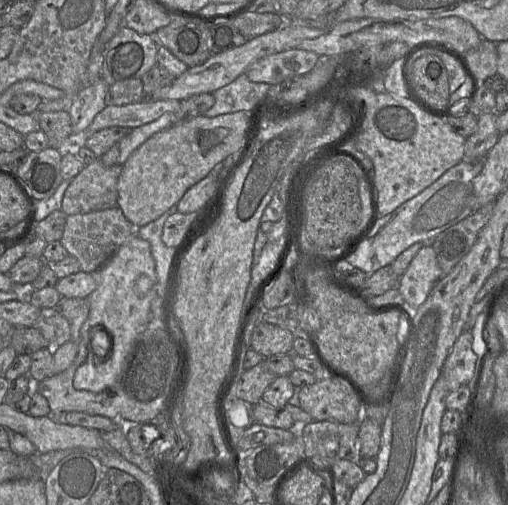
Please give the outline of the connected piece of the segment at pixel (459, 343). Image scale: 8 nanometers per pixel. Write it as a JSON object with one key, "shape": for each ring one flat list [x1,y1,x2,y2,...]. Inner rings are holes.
{"shape":[[464,330,453,344,442,366,449,392,467,384,474,375,477,355,472,349,471,330]]}

